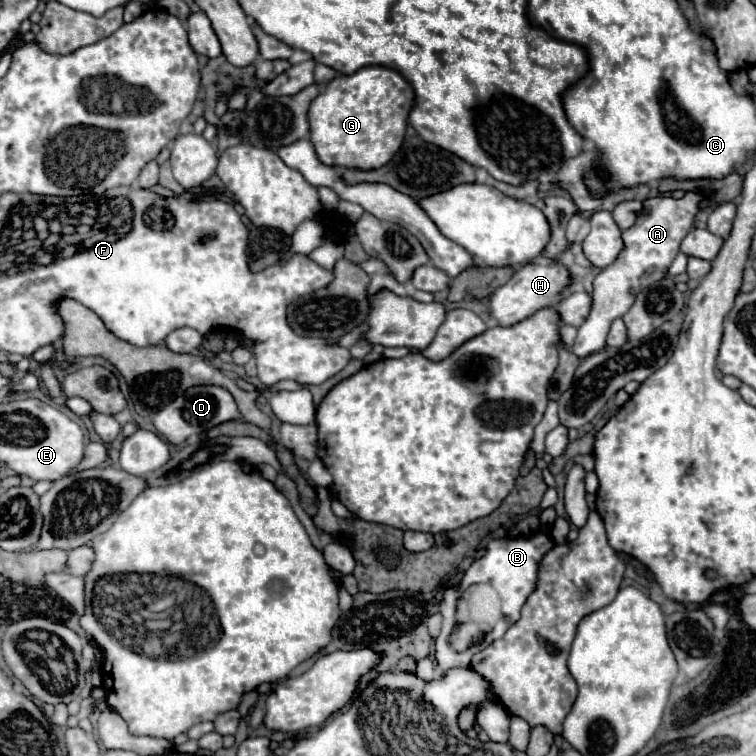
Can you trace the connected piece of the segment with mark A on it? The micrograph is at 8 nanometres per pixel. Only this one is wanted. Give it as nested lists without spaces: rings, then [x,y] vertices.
[[[686,191],[684,197],[648,197],[642,201],[644,209],[638,217],[638,223],[634,227],[626,229],[622,233],[622,255],[608,267],[604,267],[596,279],[594,279],[594,291],[592,291],[592,309],[586,321],[578,327],[578,335],[574,341],[574,355],[580,359],[600,351],[606,345],[606,335],[610,331],[610,323],[618,317],[622,317],[634,303],[636,293],[650,287],[650,283],[656,283],[658,279],[664,279],[668,275],[668,267],[676,259],[680,251],[680,241],[686,237],[686,233],[692,229],[692,223],[696,219],[696,213],[700,211],[700,203],[704,199],[710,199],[712,193],[702,191]]]

